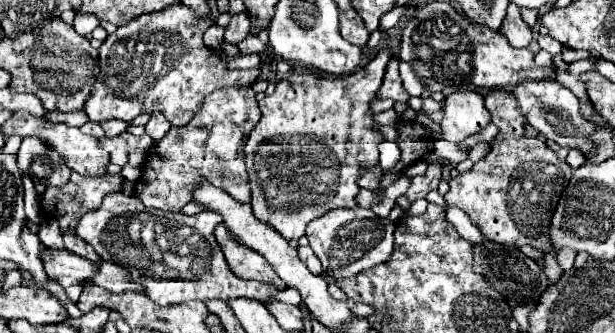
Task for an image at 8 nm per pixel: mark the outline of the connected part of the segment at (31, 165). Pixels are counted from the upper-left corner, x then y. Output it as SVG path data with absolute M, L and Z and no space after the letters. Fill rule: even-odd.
M35 137L23 139L17 153L17 165L33 181L43 185L63 187L71 177L71 169L67 167L67 163L63 163L63 155L51 151L51 147L47 147L41 139Z

